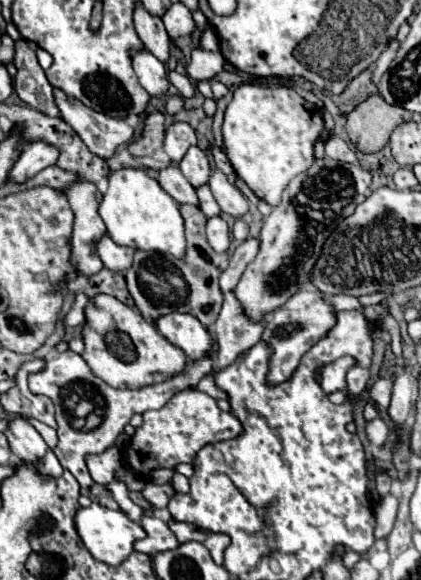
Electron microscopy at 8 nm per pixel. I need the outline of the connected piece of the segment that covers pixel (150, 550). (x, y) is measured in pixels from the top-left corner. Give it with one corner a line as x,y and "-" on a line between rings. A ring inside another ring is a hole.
144,514
142,516
142,528
146,530
146,538
144,540
138,540
134,544
134,548
138,552
144,552
148,556
154,556
158,552
164,552
164,550
174,550
178,548
178,540
174,536
174,532
168,528
168,524
156,516
148,516

